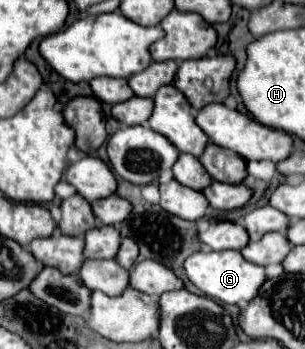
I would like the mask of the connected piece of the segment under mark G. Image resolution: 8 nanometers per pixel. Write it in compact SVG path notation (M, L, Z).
M235 250L195 252L191 254L191 258L187 258L185 272L187 272L187 278L211 300L223 302L223 304L239 304L239 306L245 306L247 302L251 302L259 294L259 288L263 286L263 282L267 280L263 266L247 262L241 256L241 252L235 252Z

